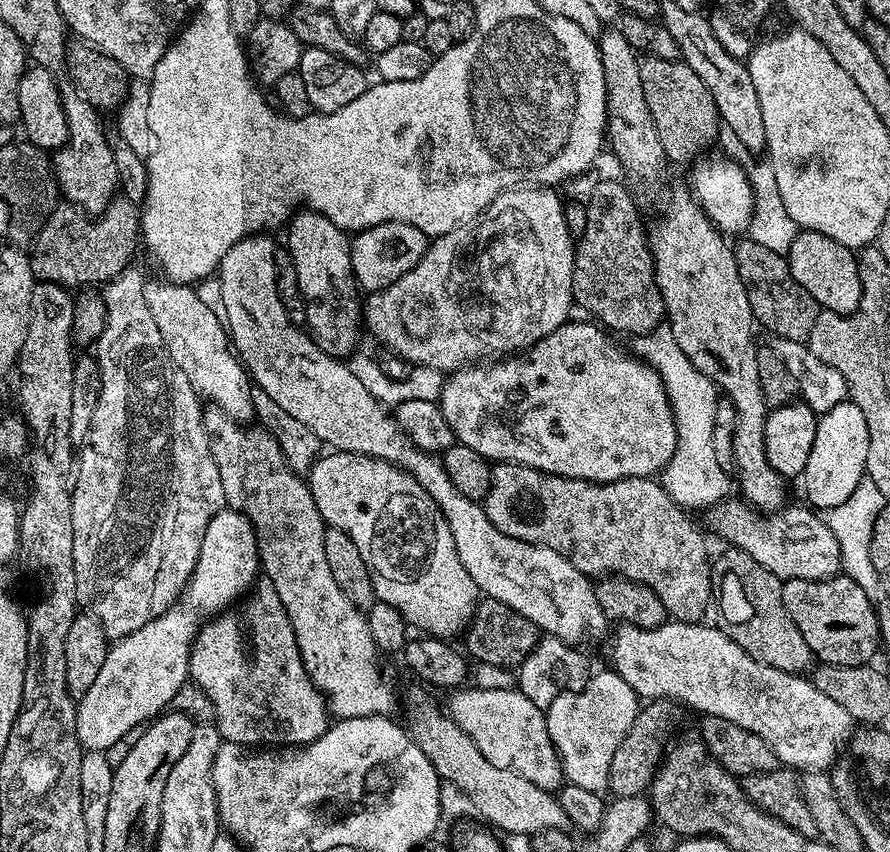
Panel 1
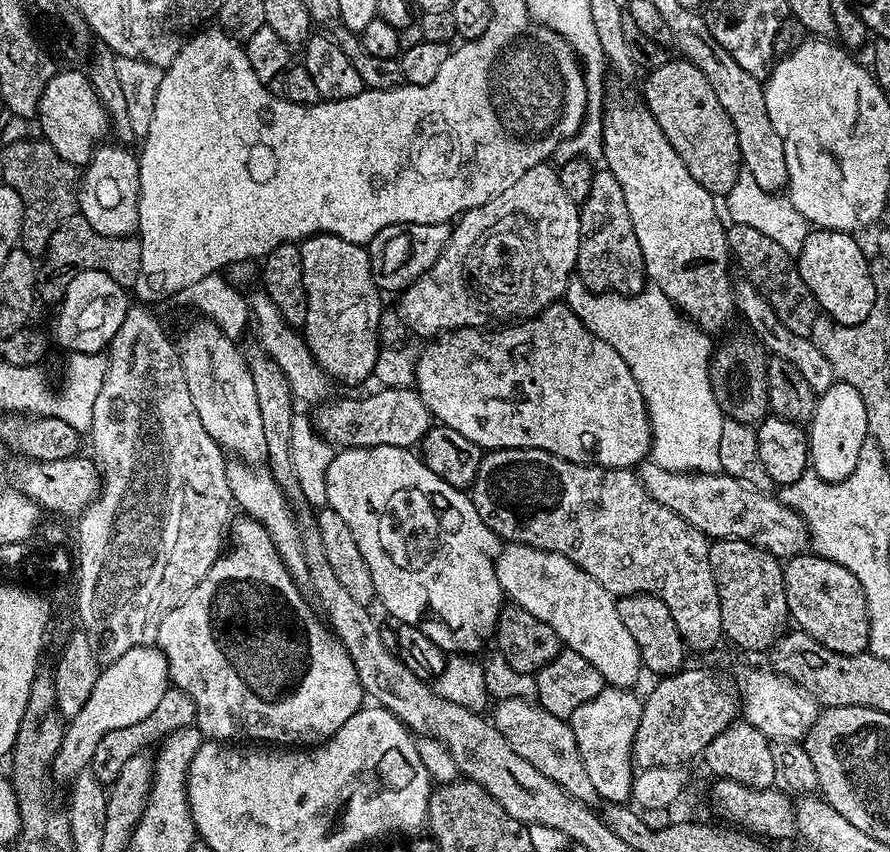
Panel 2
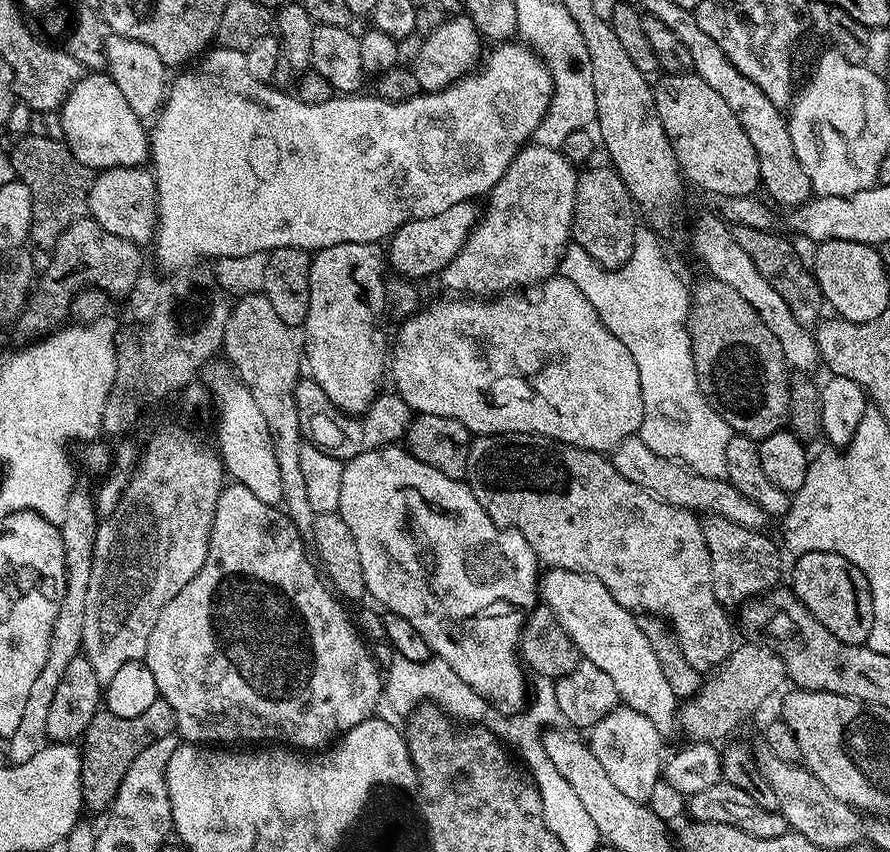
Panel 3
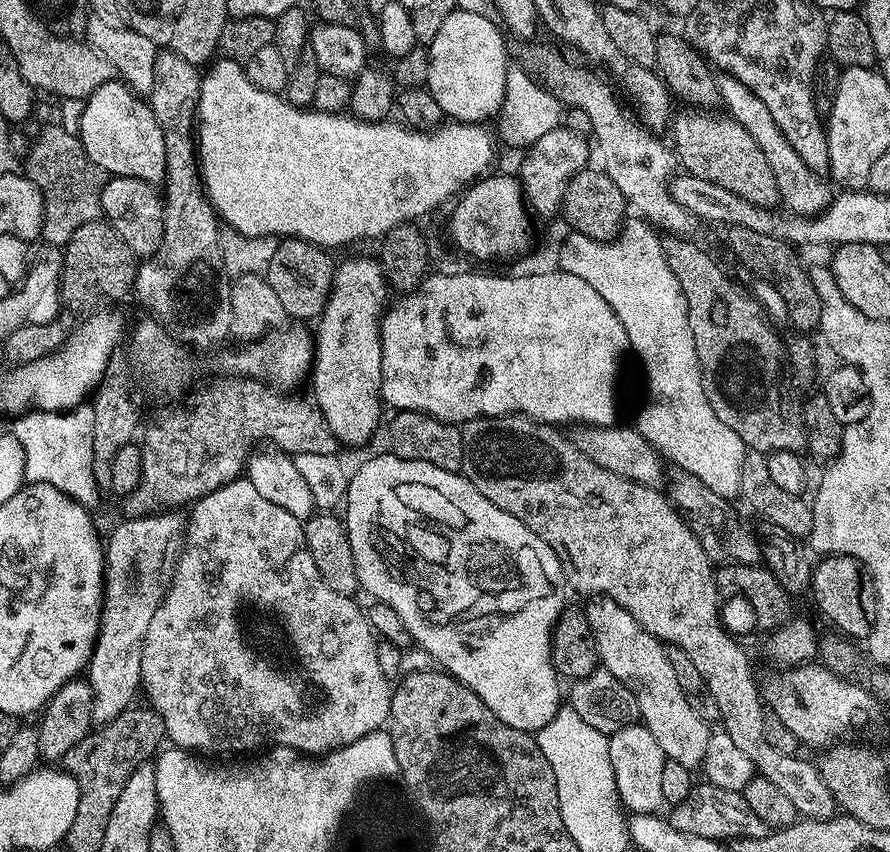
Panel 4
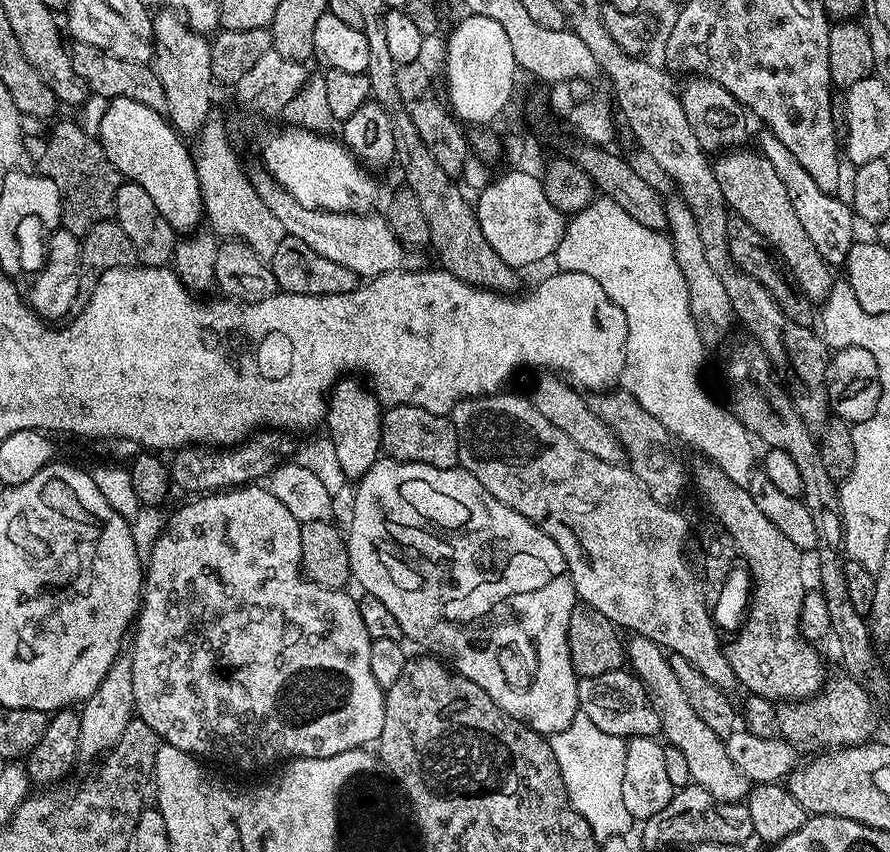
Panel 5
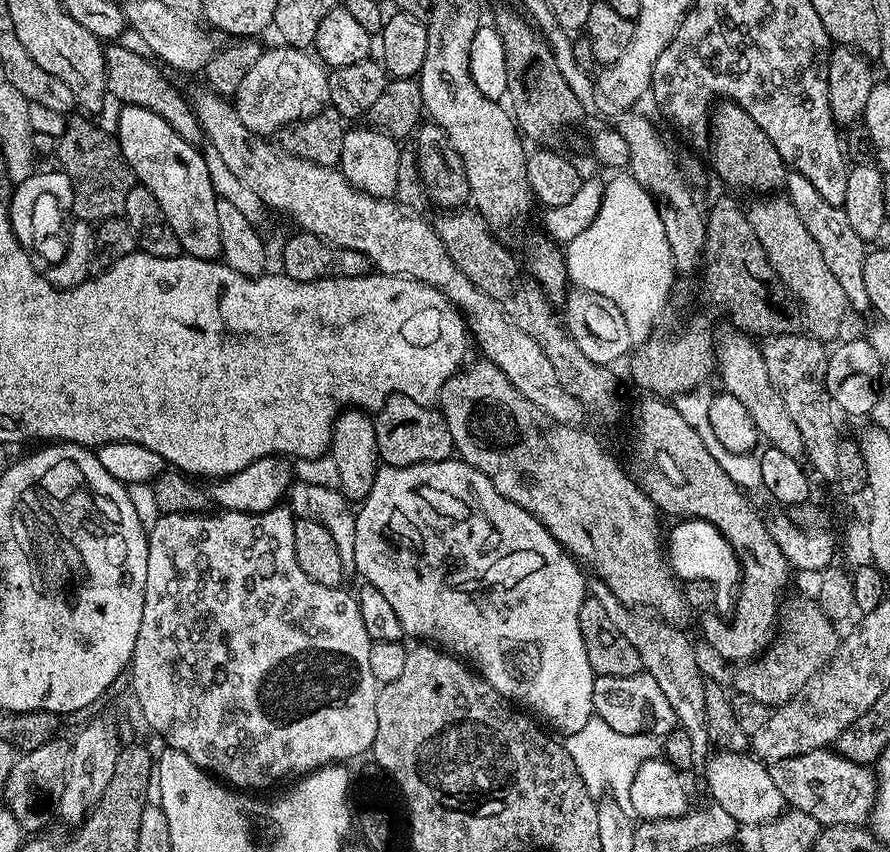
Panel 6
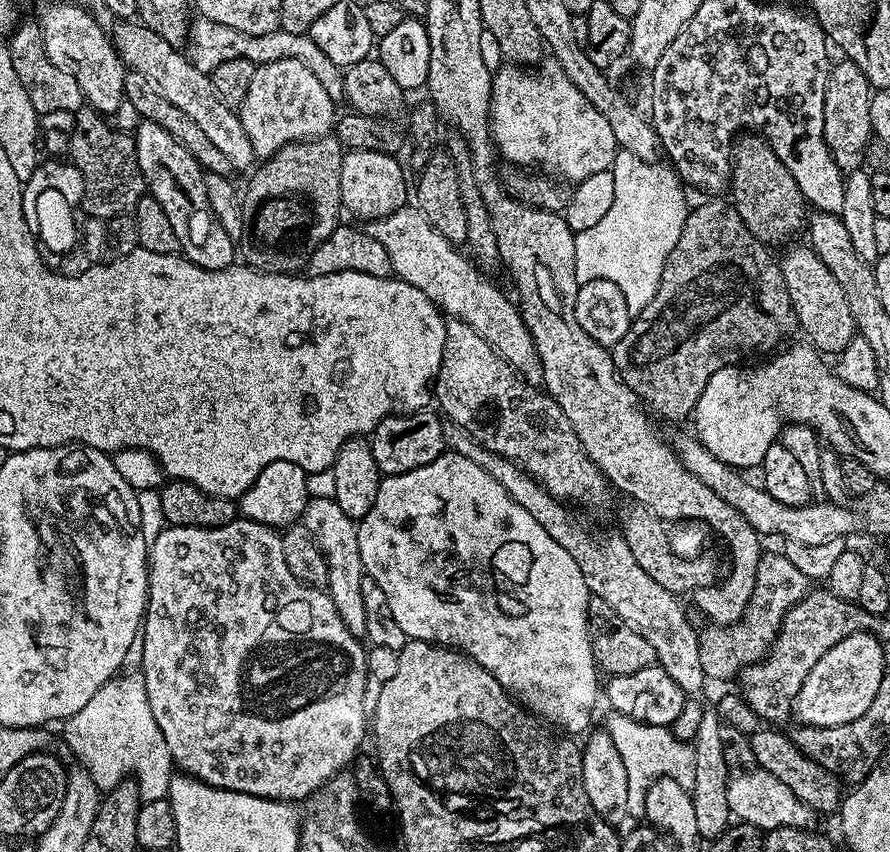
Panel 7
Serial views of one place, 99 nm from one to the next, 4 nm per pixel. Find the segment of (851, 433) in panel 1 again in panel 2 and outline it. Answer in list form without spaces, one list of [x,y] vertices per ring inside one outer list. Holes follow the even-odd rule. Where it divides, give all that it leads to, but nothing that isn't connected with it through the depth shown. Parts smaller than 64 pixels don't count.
[[[836,381],[829,390],[822,392],[816,401],[815,414],[808,424],[809,433],[809,459],[812,470],[820,479],[828,483],[836,483],[845,480],[853,470],[857,468],[858,458],[861,457],[862,446],[869,439],[869,419],[867,417],[865,403],[861,394],[850,383]]]

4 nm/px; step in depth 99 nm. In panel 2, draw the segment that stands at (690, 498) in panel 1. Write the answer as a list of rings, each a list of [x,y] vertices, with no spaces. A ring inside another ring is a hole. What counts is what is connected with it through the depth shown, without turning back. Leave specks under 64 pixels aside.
[[[573,278],[568,281],[568,289],[564,291],[563,299],[566,301],[568,309],[584,323],[586,330],[590,330],[598,338],[602,338],[607,344],[614,346],[614,350],[618,350],[618,354],[622,354],[622,362],[626,362],[626,366],[630,366],[630,374],[634,374],[634,382],[638,382],[638,390],[642,390],[642,396],[648,406],[648,416],[651,419],[650,426],[652,427],[650,458],[653,462],[658,466],[665,467],[666,470],[674,470],[675,472],[720,472],[719,446],[722,442],[723,424],[726,417],[718,406],[718,398],[712,389],[713,337],[704,333],[696,324],[685,319],[680,309],[670,302],[670,298],[666,298],[666,294],[660,288],[655,286],[645,287],[643,292],[633,296],[619,296],[616,292],[590,292],[583,280]]]

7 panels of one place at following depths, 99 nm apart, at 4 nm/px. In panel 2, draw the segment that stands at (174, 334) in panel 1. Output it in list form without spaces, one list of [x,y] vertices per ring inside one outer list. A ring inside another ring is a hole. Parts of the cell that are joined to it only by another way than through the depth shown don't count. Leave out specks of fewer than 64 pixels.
[[[207,318],[196,319],[178,340],[182,370],[186,374],[186,387],[190,389],[194,410],[198,410],[202,426],[206,426],[206,434],[210,434],[229,457],[245,464],[263,465],[267,461],[265,432],[249,361],[236,349],[237,341],[224,336],[215,322]]]

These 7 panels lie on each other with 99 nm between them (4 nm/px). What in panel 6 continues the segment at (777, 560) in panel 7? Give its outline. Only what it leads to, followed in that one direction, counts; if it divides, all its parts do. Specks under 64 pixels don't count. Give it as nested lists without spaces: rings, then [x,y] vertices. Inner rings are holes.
[[[812,598],[796,600],[789,608],[787,605],[782,628],[783,624],[784,633],[781,636],[779,633],[773,639],[759,659],[745,663],[740,672],[740,684],[744,687],[741,689],[753,696],[766,698],[772,706],[779,706],[799,697],[838,650],[842,639],[841,633],[836,633],[837,625],[829,620],[825,612],[820,611],[819,603]]]

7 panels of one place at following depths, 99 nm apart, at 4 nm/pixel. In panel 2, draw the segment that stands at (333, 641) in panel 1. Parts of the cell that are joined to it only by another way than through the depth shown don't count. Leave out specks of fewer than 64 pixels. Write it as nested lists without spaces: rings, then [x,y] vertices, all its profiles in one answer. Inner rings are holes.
[[[235,458],[226,463],[226,482],[230,482],[232,498],[237,509],[240,508],[245,517],[257,520],[270,534],[270,542],[276,544],[282,562],[288,567],[289,572],[297,578],[307,577],[306,558],[303,557],[303,546],[300,541],[300,528],[296,521],[293,505],[272,477],[267,467],[255,464],[245,464]]]

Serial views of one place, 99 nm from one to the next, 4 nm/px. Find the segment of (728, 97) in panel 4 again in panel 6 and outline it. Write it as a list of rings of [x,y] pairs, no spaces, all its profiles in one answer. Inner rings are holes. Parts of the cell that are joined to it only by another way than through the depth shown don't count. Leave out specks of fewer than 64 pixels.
[[[789,171],[786,181],[786,195],[788,201],[798,210],[798,218],[802,218],[806,230],[810,230],[810,238],[818,242],[818,250],[822,250],[822,258],[826,261],[826,266],[834,273],[834,279],[842,286],[848,299],[849,309],[855,312],[868,312],[872,307],[870,294],[866,294],[866,242],[858,238],[858,233],[854,226],[850,226],[850,218],[846,218],[846,210],[838,206],[830,206],[818,190],[814,190],[814,185],[810,183],[810,178],[802,174]]]

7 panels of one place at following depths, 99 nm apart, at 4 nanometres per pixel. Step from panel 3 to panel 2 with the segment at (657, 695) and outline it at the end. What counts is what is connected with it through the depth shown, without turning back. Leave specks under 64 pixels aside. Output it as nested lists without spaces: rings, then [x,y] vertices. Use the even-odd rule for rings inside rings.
[[[508,542],[501,547],[495,562],[498,580],[504,587],[504,595],[515,607],[534,614],[534,618],[542,618],[542,622],[546,622],[546,626],[550,626],[550,630],[558,634],[561,645],[567,651],[582,654],[582,658],[586,658],[586,662],[590,662],[590,666],[594,666],[594,670],[602,674],[605,685],[629,690],[637,687],[636,679],[639,678],[640,672],[642,673],[640,646],[634,640],[634,634],[626,630],[622,618],[618,618],[617,597],[611,596],[598,581],[590,578],[586,570],[570,562],[570,558],[557,552],[544,552],[541,548],[529,544]]]

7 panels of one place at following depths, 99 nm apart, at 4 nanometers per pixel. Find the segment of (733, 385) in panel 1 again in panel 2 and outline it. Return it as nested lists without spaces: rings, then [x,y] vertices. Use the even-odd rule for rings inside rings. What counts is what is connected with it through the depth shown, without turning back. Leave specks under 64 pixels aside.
[[[632,88],[607,89],[604,97],[604,151],[607,171],[618,178],[618,186],[622,186],[622,195],[626,198],[626,207],[630,209],[630,222],[634,225],[634,235],[638,238],[638,246],[642,246],[642,258],[647,279],[655,287],[660,288],[666,298],[680,309],[691,323],[694,323],[706,334],[717,334],[728,323],[736,311],[736,290],[734,279],[728,273],[730,253],[728,250],[728,234],[725,221],[720,221],[720,212],[716,209],[717,197],[698,182],[686,170],[686,162],[678,158],[674,146],[670,146],[670,138],[662,134],[662,126],[650,114],[648,103],[643,95]]]

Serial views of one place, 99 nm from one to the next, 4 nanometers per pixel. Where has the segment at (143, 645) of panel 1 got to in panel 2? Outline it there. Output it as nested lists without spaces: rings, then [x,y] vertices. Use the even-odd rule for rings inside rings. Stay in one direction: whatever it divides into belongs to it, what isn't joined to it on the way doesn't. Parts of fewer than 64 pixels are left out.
[[[155,646],[126,650],[122,658],[111,661],[101,671],[86,706],[67,721],[64,741],[54,761],[55,775],[75,778],[79,772],[85,771],[92,763],[94,750],[98,750],[98,742],[102,742],[110,730],[134,726],[134,722],[154,714],[154,706],[162,702],[162,694],[166,694],[168,687],[168,659]]]

